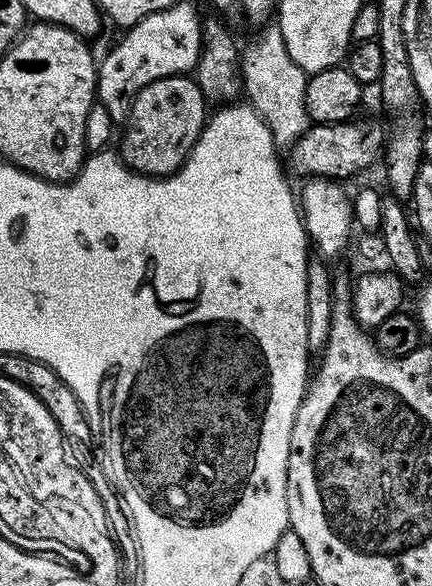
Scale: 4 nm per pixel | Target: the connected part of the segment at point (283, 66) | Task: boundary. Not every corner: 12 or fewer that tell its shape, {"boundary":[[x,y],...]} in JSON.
{"boundary":[[279,19],[239,57],[243,93],[287,149],[311,126],[308,74]]}

